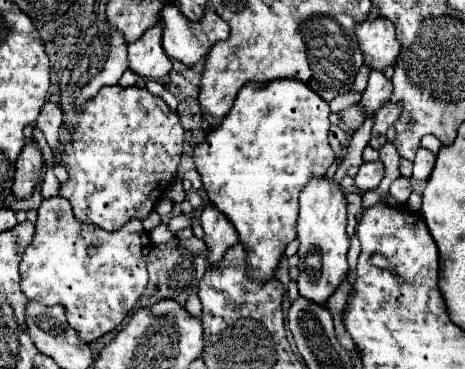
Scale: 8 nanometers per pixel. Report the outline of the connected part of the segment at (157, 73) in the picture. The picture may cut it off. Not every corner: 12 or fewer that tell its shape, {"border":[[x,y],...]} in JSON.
{"border":[[162,22],[128,44],[130,70],[160,80],[172,70]]}

